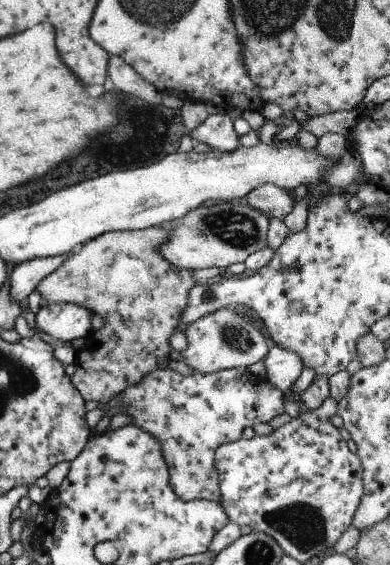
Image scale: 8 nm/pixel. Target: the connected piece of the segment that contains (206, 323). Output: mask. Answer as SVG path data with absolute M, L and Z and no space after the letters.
M231 307L205 315L182 329L189 339L188 347L181 351L183 362L191 367L193 373L207 374L227 369L244 371L251 364L264 360L269 350L268 340L260 334L259 328L235 314Z

